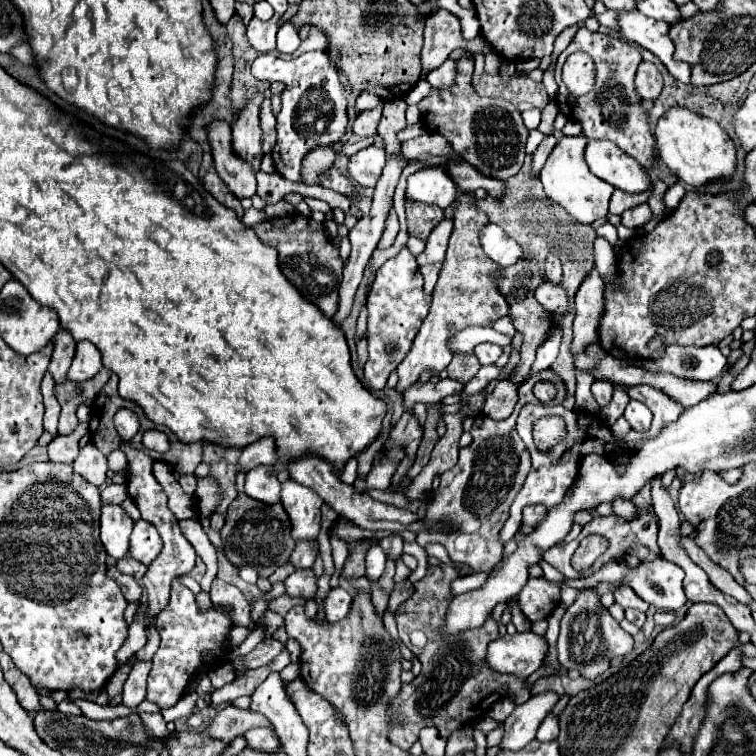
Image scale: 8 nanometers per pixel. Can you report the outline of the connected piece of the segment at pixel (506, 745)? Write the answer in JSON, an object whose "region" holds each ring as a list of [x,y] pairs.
{"region":[[[544,691],[544,693],[532,695],[526,703],[516,705],[512,715],[504,723],[504,739],[500,747],[510,751],[518,751],[526,747],[536,737],[538,725],[552,711],[558,699],[560,697],[554,691]]]}

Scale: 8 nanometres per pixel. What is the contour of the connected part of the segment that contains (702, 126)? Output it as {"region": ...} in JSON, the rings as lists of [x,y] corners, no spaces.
{"region":[[[676,105],[658,119],[654,135],[660,159],[672,173],[678,175],[678,179],[686,181],[688,185],[700,187],[710,179],[732,177],[736,165],[736,147],[716,121]]]}

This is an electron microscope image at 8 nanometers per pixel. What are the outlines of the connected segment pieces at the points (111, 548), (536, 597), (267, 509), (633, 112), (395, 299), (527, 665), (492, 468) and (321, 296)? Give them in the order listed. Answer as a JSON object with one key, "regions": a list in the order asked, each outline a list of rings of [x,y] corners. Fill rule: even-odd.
{"regions":[[[[102,505],[100,517],[100,539],[108,555],[122,559],[128,553],[128,537],[134,521],[120,505]]],[[[530,577],[524,589],[518,593],[518,605],[528,621],[546,619],[560,603],[560,587],[554,581],[542,577]]],[[[238,495],[226,515],[226,525],[220,531],[222,543],[226,547],[226,557],[236,567],[240,565],[252,565],[260,577],[270,577],[280,565],[288,563],[296,541],[292,537],[292,523],[282,503],[260,503],[256,499],[250,499],[248,495]]],[[[580,27],[578,33],[574,35],[572,43],[560,53],[558,63],[556,63],[556,83],[558,83],[558,95],[556,95],[556,105],[560,109],[560,113],[564,113],[564,105],[562,105],[562,87],[560,87],[560,71],[562,65],[566,61],[566,57],[572,51],[584,51],[592,57],[594,65],[596,65],[596,83],[594,89],[590,93],[586,93],[584,97],[576,99],[576,97],[568,97],[568,107],[570,107],[570,119],[578,121],[582,125],[582,133],[586,137],[592,139],[610,139],[612,143],[616,143],[622,151],[626,151],[628,155],[632,155],[646,171],[650,171],[650,167],[654,165],[654,137],[650,135],[650,119],[646,109],[642,107],[642,97],[636,91],[634,79],[636,79],[636,71],[638,65],[644,61],[640,51],[630,45],[628,41],[610,35],[610,33],[592,33],[586,27]]],[[[404,247],[398,255],[388,259],[378,271],[368,295],[368,363],[364,365],[364,379],[378,391],[384,389],[388,375],[394,371],[410,351],[410,343],[428,315],[432,297],[422,289],[422,273],[416,257]]],[[[524,631],[494,639],[488,645],[488,663],[494,671],[526,679],[542,665],[546,653],[548,641],[534,631]]],[[[546,369],[546,371],[540,371],[540,375],[536,373],[534,377],[530,377],[528,381],[524,381],[520,387],[518,387],[518,403],[512,411],[512,415],[504,421],[496,421],[496,419],[490,419],[486,415],[476,415],[474,417],[474,425],[472,425],[472,443],[468,447],[462,447],[460,449],[460,459],[458,463],[450,469],[450,471],[444,471],[442,477],[440,477],[440,487],[434,489],[430,493],[430,503],[428,503],[428,509],[426,509],[426,519],[430,523],[434,521],[442,521],[442,523],[448,523],[448,527],[452,529],[422,529],[416,537],[416,543],[418,545],[426,545],[426,543],[442,543],[446,549],[448,549],[448,555],[452,561],[456,563],[468,563],[474,571],[490,571],[496,563],[500,563],[502,559],[502,549],[504,545],[498,541],[498,533],[504,525],[504,521],[508,519],[508,511],[510,511],[510,505],[514,503],[516,495],[520,493],[528,473],[530,473],[530,451],[528,447],[522,443],[522,439],[518,437],[516,433],[516,417],[520,413],[520,409],[526,405],[526,403],[538,403],[538,399],[534,397],[532,393],[532,387],[537,381],[552,381],[556,385],[557,394],[556,397],[550,402],[550,405],[562,404],[566,397],[566,383],[564,379],[552,371],[552,369]]],[[[292,213],[282,217],[282,221],[262,221],[252,229],[262,243],[278,251],[280,271],[286,275],[286,279],[290,279],[290,283],[300,291],[300,295],[312,305],[316,305],[326,317],[332,317],[338,307],[338,283],[342,281],[344,265],[338,247],[326,237],[324,225],[300,213]],[[296,219],[302,219],[302,229],[290,223]]]]}

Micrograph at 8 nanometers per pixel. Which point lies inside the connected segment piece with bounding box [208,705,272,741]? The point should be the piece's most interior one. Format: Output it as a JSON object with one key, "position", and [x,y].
{"position":[231,722]}

